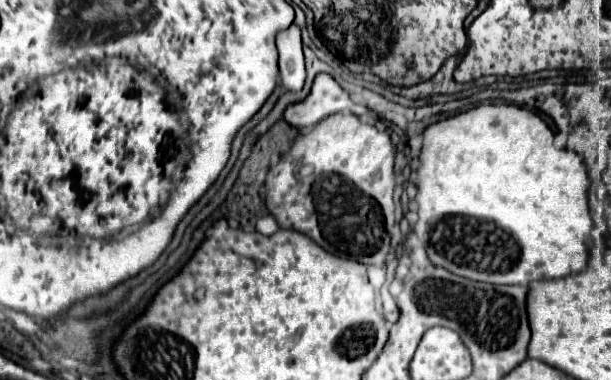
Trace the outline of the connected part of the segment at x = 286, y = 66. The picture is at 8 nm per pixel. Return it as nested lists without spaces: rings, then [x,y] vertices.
[[[295,24],[277,34],[279,78],[287,92],[301,92],[305,84],[305,62],[301,50],[301,32]]]

